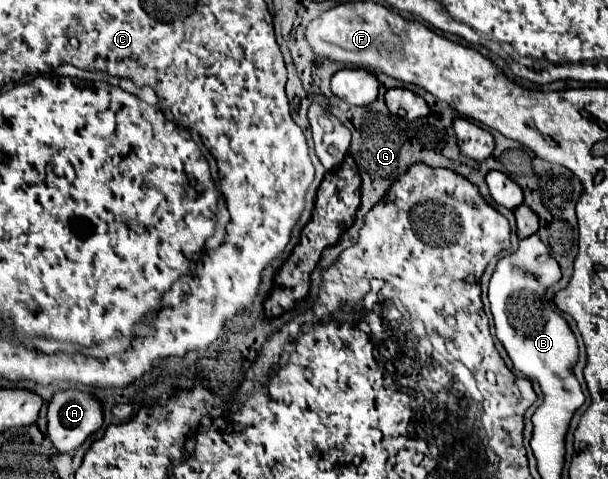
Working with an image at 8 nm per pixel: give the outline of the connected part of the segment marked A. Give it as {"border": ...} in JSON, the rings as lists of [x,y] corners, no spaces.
{"border":[[[61,390],[49,402],[47,420],[49,420],[47,428],[49,428],[49,438],[53,442],[53,448],[59,454],[67,454],[67,452],[75,452],[87,440],[87,436],[91,436],[95,430],[101,428],[103,412],[101,412],[101,404],[93,396],[79,390]]]}

